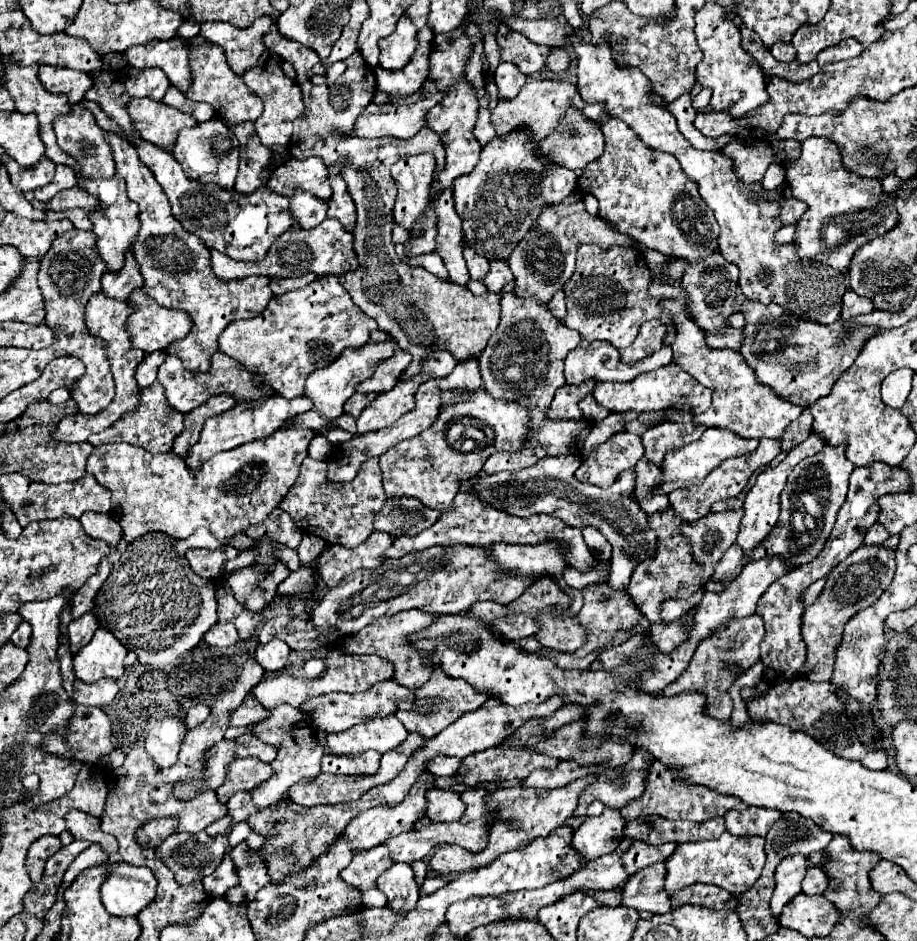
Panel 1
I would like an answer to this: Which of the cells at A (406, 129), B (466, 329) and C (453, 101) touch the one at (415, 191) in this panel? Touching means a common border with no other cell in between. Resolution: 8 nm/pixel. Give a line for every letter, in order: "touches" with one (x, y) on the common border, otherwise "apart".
A: apart
B: touches (394, 179)
C: touches (432, 183)

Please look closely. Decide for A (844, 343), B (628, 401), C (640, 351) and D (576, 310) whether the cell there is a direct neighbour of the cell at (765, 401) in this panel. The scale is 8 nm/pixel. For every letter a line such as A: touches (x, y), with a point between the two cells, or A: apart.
A: touches (766, 385)
B: touches (698, 382)
C: touches (666, 329)
D: touches (661, 309)

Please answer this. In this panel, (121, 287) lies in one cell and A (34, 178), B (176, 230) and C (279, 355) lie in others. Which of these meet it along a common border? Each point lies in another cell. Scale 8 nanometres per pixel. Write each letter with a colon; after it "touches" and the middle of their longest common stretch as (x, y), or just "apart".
A: apart
B: touches (137, 267)
C: apart

